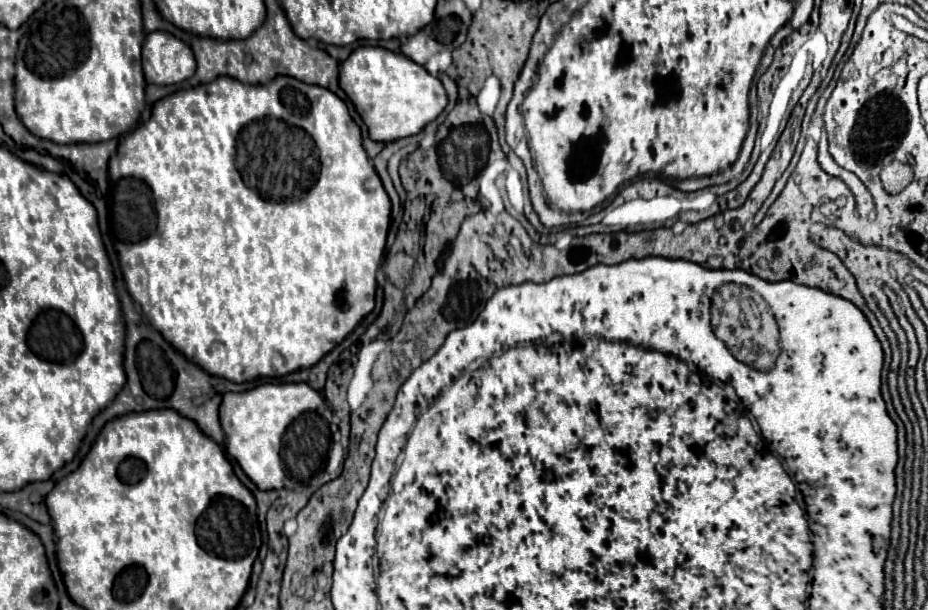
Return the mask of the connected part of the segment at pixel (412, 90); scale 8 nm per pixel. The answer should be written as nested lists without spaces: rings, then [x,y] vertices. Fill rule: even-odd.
[[[360,47],[340,65],[342,91],[350,97],[362,121],[368,125],[370,139],[390,143],[416,135],[434,121],[448,105],[446,89],[422,65],[382,47]]]

